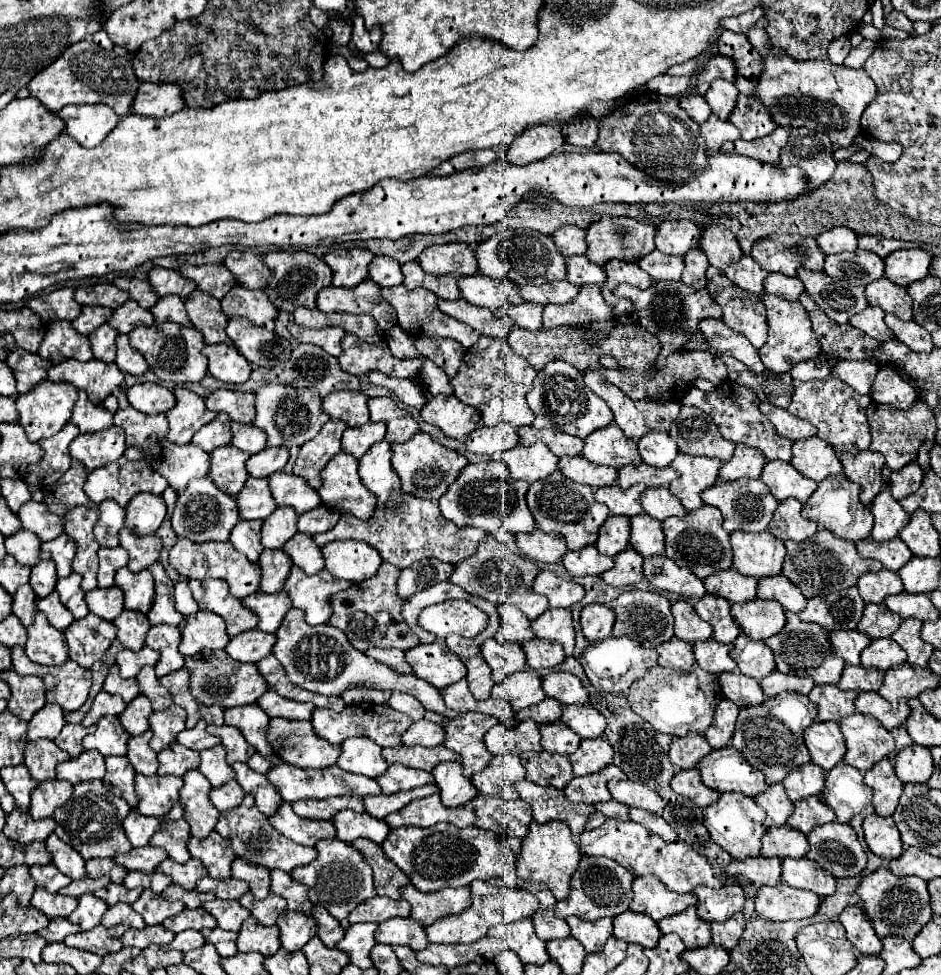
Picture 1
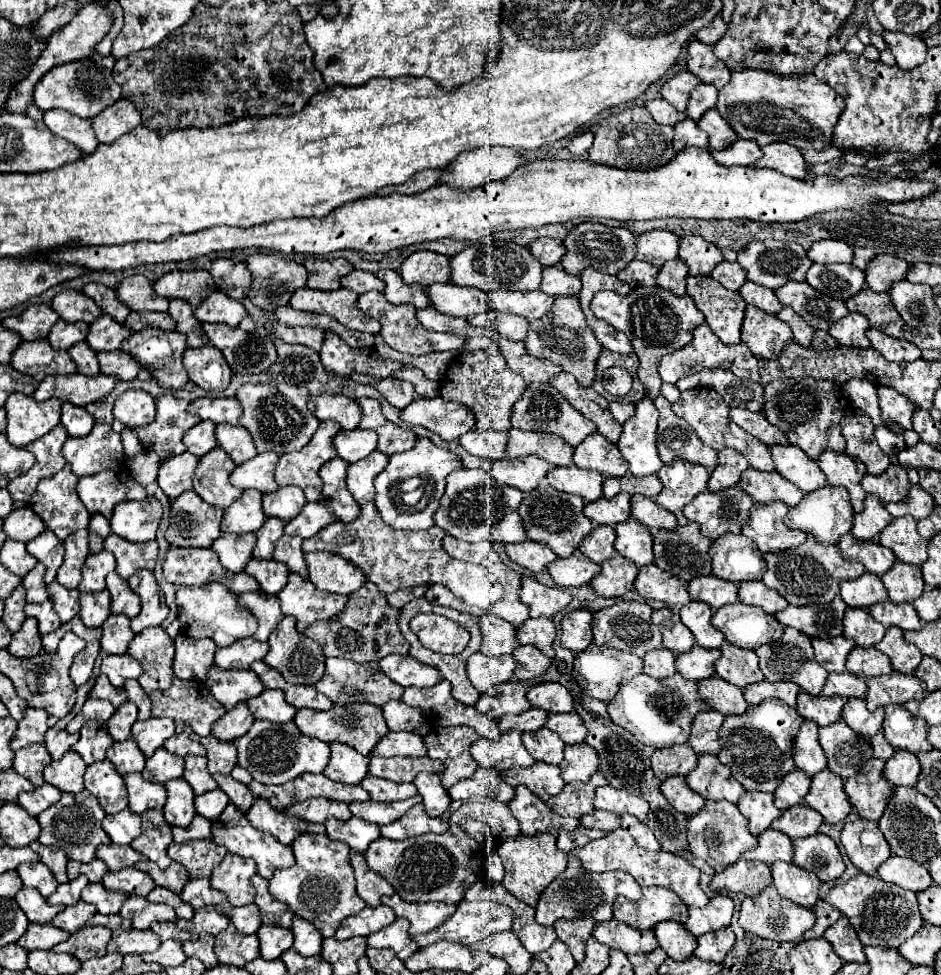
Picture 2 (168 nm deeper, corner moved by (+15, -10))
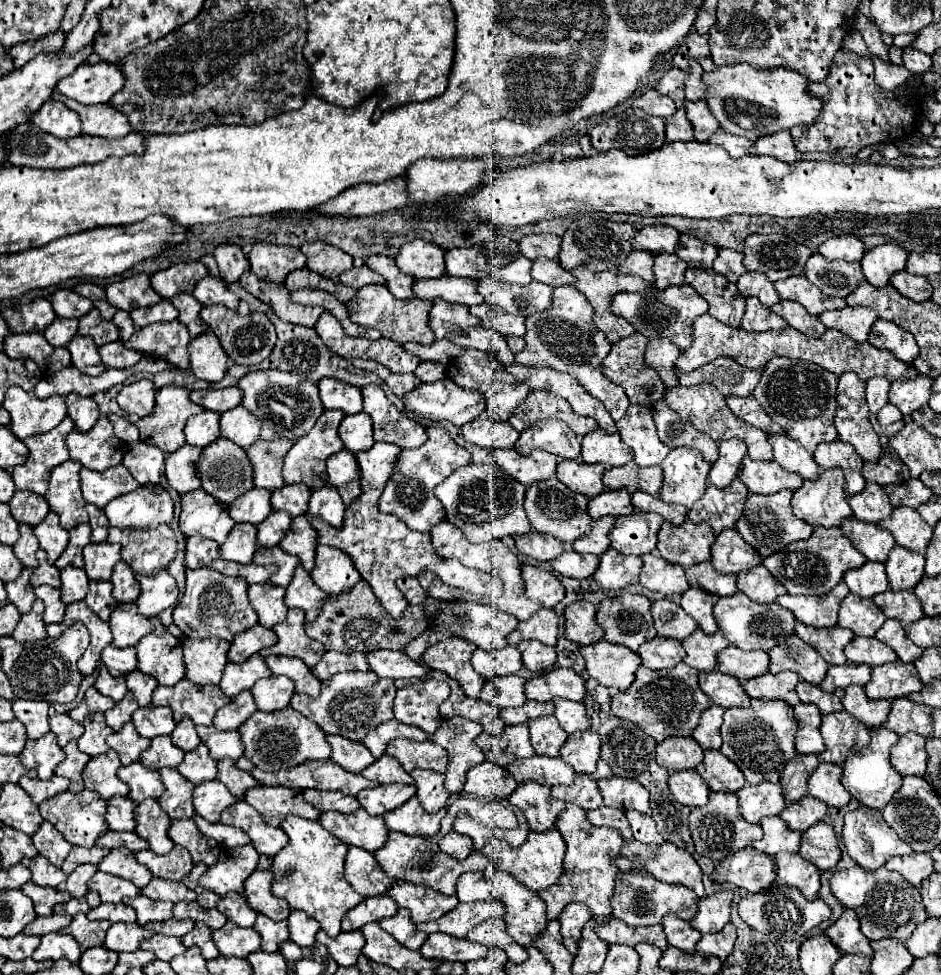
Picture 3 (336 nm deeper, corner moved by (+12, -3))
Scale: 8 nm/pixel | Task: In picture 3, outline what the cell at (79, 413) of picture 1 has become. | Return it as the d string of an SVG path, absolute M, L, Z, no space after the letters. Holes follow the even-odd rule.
M69 394L65 398L67 402L67 414L73 418L75 428L79 432L87 432L95 426L95 422L99 420L99 408L93 402L93 398L83 398L77 394Z

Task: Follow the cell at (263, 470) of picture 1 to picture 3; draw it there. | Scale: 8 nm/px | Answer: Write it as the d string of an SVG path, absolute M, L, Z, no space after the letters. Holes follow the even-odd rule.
M277 438L277 440L257 440L247 448L247 456L255 466L255 476L253 476L255 486L267 490L277 490L285 486L281 468L283 468L283 458L291 446L293 446L291 440Z

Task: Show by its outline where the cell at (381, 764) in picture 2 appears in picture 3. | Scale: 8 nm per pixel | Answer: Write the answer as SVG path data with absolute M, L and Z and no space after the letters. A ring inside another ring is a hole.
M397 738L389 742L387 754L397 758L399 764L403 766L405 772L411 772L415 768L427 768L435 772L445 772L447 768L447 750L433 744L431 740L425 742L415 742L415 740L405 740Z

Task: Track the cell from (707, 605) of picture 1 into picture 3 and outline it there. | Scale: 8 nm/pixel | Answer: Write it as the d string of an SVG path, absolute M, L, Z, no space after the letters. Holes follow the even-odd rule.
M689 588L687 592L681 594L681 608L695 618L699 628L707 634L717 632L717 622L713 618L713 606L715 606L715 596L709 592L703 592L701 588Z

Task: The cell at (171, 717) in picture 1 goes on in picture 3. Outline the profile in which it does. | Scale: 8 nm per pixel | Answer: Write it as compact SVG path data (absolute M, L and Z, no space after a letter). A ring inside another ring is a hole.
M147 706L147 708L139 708L135 712L135 716L131 718L137 732L145 738L155 738L161 734L171 734L175 730L175 722L171 718L171 708L165 706Z

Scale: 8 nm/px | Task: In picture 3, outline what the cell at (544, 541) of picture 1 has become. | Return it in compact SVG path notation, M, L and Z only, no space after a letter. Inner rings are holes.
M531 532L531 534L523 534L523 536L515 536L515 548L525 554L531 556L539 562L545 560L555 560L557 556L561 556L565 552L565 546L561 540L547 536L547 534L539 534L539 532Z

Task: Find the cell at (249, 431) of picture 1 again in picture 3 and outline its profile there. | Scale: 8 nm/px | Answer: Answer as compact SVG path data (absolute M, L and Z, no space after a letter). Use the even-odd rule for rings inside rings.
M243 406L221 414L221 436L229 438L241 448L249 448L259 438L259 428L259 418L255 418Z

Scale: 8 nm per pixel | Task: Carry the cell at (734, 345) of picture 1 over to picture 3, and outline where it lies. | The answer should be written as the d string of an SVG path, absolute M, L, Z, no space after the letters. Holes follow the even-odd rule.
M703 314L695 320L693 344L691 344L691 348L685 350L683 356L679 356L675 366L679 370L695 370L697 366L707 364L719 356L729 356L729 358L737 360L739 364L755 368L755 370L763 368L767 364L767 360L771 360L773 356L791 356L791 358L815 362L821 368L827 368L829 372L833 372L837 376L843 372L855 372L861 380L869 380L873 376L883 376L889 382L895 382L895 380L909 380L911 376L917 376L917 370L913 364L895 360L895 356L891 356L891 352L883 352L883 350L871 346L867 340L859 344L839 330L827 330L819 338L805 336L803 332L799 332L791 326L787 326L783 330L769 330L769 332L747 332L743 328L729 328L709 314Z

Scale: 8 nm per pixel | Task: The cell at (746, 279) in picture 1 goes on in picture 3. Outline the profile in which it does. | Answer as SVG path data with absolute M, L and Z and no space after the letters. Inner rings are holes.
M719 248L719 254L713 262L713 270L731 282L737 282L739 276L747 272L743 266L743 254L729 248Z

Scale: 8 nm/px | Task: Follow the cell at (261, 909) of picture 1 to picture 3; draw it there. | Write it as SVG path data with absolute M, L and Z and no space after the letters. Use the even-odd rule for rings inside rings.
M229 892L217 902L217 910L223 912L233 924L237 926L253 926L257 914L247 908L247 900L243 900L243 894Z

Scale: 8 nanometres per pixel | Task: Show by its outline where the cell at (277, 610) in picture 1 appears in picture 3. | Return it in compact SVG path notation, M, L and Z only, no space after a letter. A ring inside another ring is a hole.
M253 584L249 586L249 602L253 610L259 614L259 624L273 628L283 622L287 616L287 606L283 602L285 588L275 584Z

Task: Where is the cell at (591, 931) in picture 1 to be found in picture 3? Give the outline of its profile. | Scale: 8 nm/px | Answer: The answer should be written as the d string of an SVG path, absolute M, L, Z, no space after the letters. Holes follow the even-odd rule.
M567 904L563 908L563 912L559 914L559 924L561 924L561 936L563 936L563 944L565 948L575 956L577 952L577 942L581 936L581 928L585 926L585 922L591 918L591 912L585 904Z

